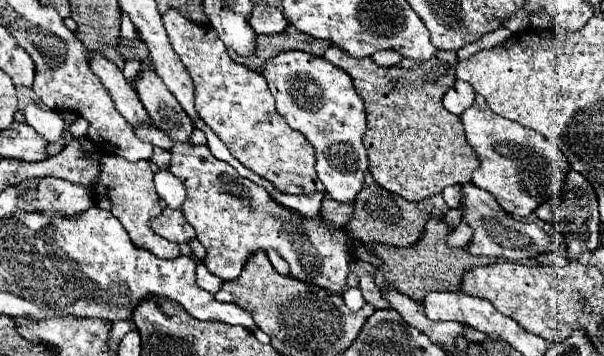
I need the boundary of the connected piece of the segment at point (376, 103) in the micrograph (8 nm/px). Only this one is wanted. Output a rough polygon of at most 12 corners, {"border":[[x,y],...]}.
{"border":[[331,46],[379,186],[421,202],[479,158],[441,103],[455,52],[383,68]]}

